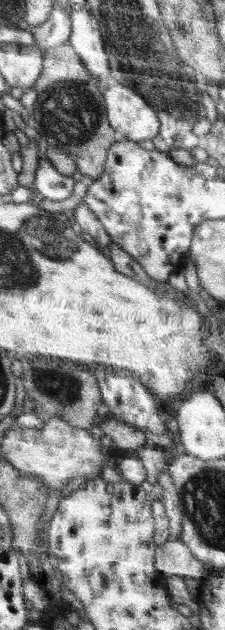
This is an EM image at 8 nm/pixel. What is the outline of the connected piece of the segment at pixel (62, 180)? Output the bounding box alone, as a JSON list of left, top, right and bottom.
[32,155,74,201]

